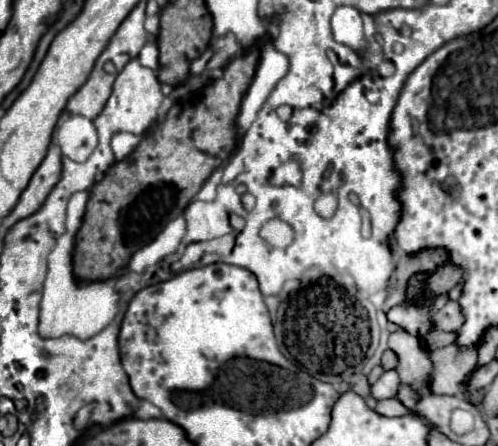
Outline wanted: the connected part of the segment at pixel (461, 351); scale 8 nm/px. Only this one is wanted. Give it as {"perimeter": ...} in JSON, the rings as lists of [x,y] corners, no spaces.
{"perimeter":[[[451,342],[443,348],[431,350],[429,356],[435,364],[431,392],[433,394],[461,394],[461,382],[477,364],[477,348],[479,344],[465,348],[457,342]]]}

